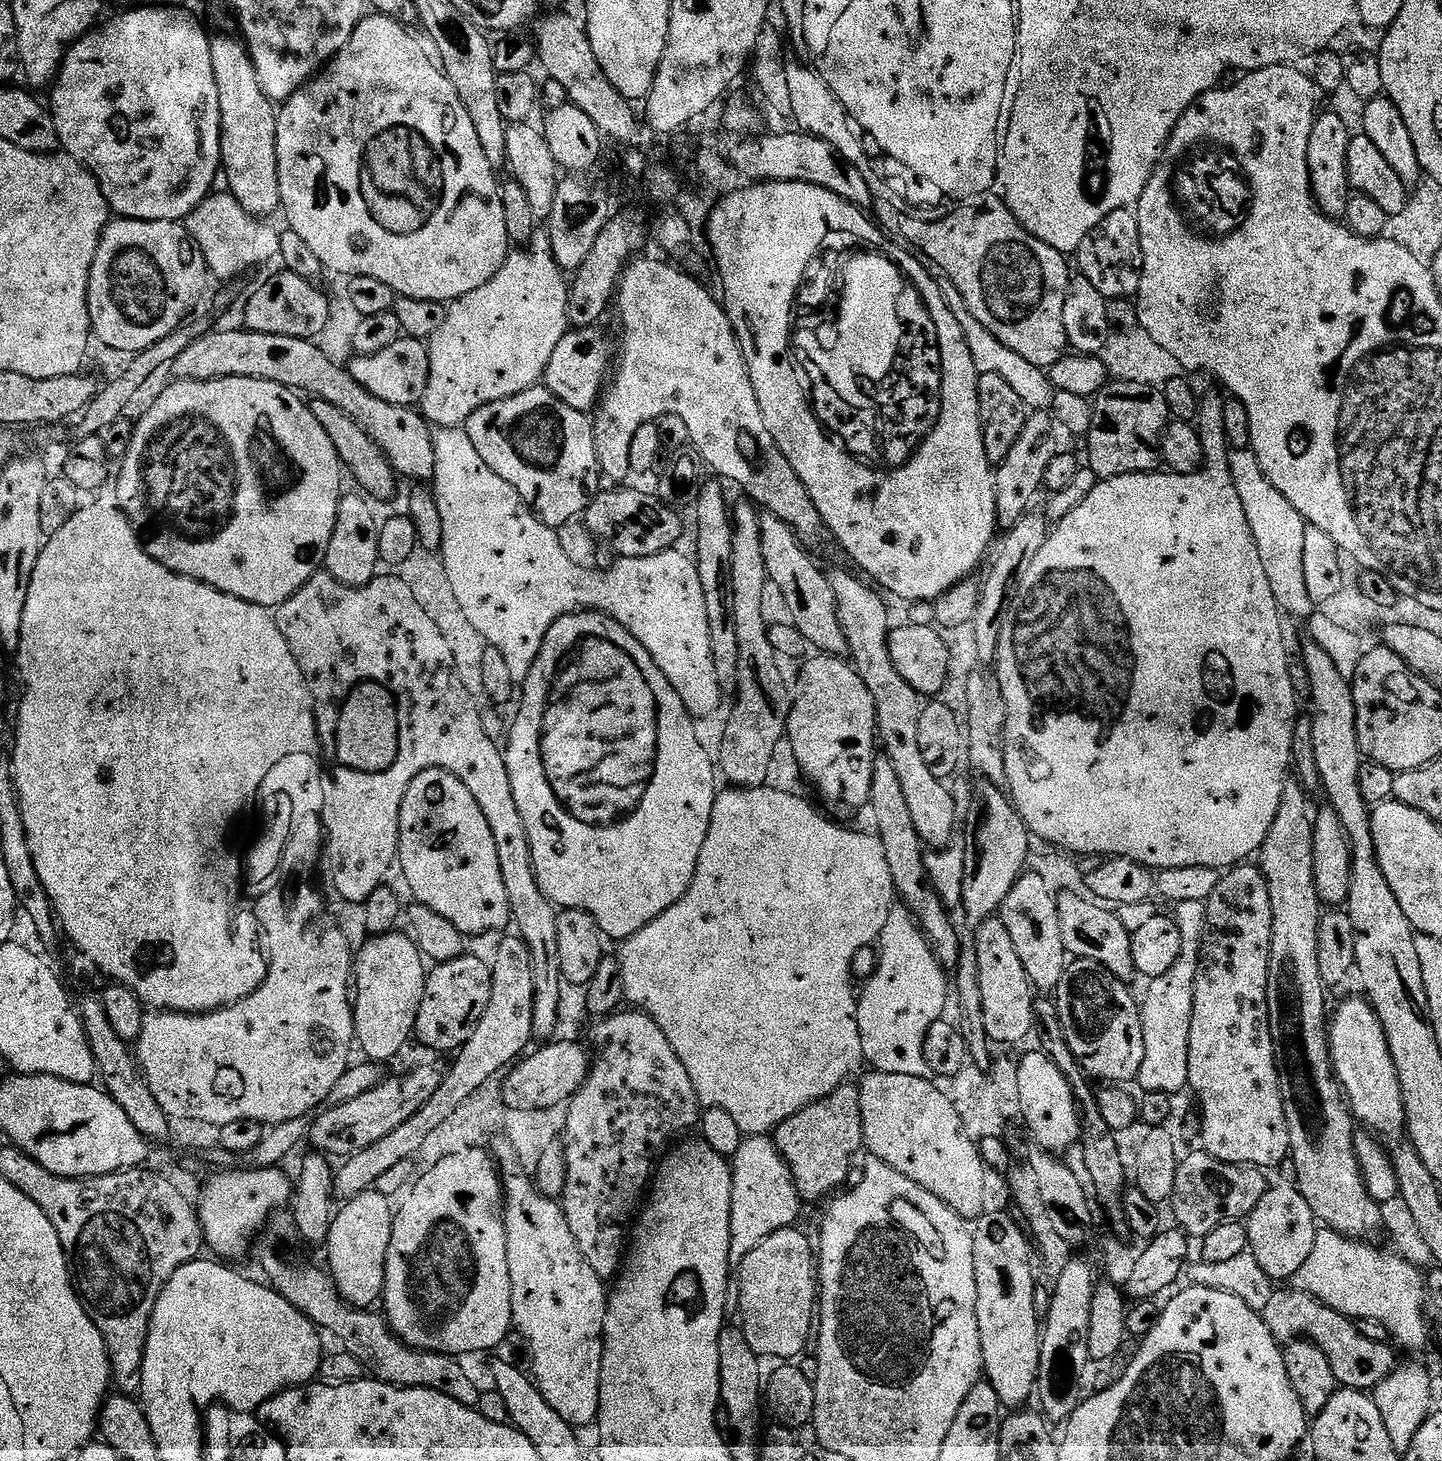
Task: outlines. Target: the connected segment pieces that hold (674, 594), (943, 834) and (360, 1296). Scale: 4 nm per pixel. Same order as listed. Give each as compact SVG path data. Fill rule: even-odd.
M461 427L460 429L435 429L432 433L432 441L434 442L434 458L436 459L434 495L438 511L442 516L442 542L438 556L444 559L442 561L444 573L450 582L450 587L454 589L454 598L462 608L463 614L466 614L467 621L478 630L478 634L482 634L482 638L486 638L488 644L495 648L497 654L502 658L502 662L506 662L506 670L510 670L510 678L513 682L523 682L528 677L534 666L534 658L538 658L538 650L542 650L542 642L546 638L550 626L554 626L554 622L558 622L558 618L569 616L571 612L602 612L607 616L614 617L620 625L626 626L642 642L648 653L654 658L658 670L662 670L662 674L666 674L670 686L674 686L678 698L682 698L689 716L693 718L712 716L719 710L722 689L718 682L718 674L714 670L714 650L710 650L710 618L706 618L706 594L702 594L702 578L698 578L696 562L691 555L683 556L680 550L669 550L653 556L617 557L611 570L606 572L589 570L587 572L586 569L579 568L568 557L568 552L564 549L563 542L560 541L561 533L555 528L546 527L536 516L536 513L525 504L524 499L518 494L518 490L514 490L514 486L510 486L510 482L502 482L502 478L498 478L498 474L494 474L494 470L490 470L490 466L486 466L486 462L482 462L474 442L470 442L467 429Z
M836 568L828 576L838 606L838 622L842 622L842 634L846 634L848 639L850 660L876 703L878 740L883 755L887 756L898 774L898 783L906 794L914 830L918 830L918 838L925 849L943 850L953 843L952 835L956 832L958 817L951 787L930 774L930 766L926 766L918 746L918 722L922 718L925 701L894 668L894 658L890 656L888 645L890 623L888 608L883 600L885 597L871 583L865 582L855 571L852 572Z
M379 1190L360 1192L343 1205L344 1209L337 1211L332 1218L330 1234L326 1251L328 1251L327 1271L340 1291L340 1297L344 1303L361 1310L371 1309L381 1303L384 1295L384 1283L386 1282L386 1254L390 1250L390 1238L392 1237L392 1221L394 1219L394 1204L387 1195Z

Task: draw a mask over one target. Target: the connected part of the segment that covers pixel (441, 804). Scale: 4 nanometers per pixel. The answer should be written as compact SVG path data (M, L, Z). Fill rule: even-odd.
M431 768L410 782L400 807L398 868L404 871L404 880L412 891L411 899L434 910L434 914L442 914L446 922L464 933L465 937L472 938L483 932L509 927L512 908L506 898L506 886L502 883L502 870L498 867L498 850L494 846L494 834L490 834L490 822L486 822L482 806L474 802L474 794L470 794L470 790L466 790L464 783L454 778L454 774L442 768Z

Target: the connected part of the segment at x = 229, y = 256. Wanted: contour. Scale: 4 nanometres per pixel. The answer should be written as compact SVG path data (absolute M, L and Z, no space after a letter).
M227 190L210 194L186 217L186 227L194 243L199 246L213 277L232 280L259 264L268 264L280 255L280 235L263 219L251 216L232 193Z

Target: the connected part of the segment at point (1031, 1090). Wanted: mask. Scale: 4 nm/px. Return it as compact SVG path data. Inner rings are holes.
M1034 1050L1021 1058L1020 1065L1016 1068L1014 1092L1015 1090L1020 1095L1020 1112L1024 1115L1024 1124L1040 1148L1049 1153L1060 1154L1063 1148L1070 1147L1072 1143L1075 1145L1081 1139L1081 1119L1077 1098L1072 1092L1070 1082L1063 1076L1062 1070L1058 1070L1058 1066L1051 1061L1047 1053Z

